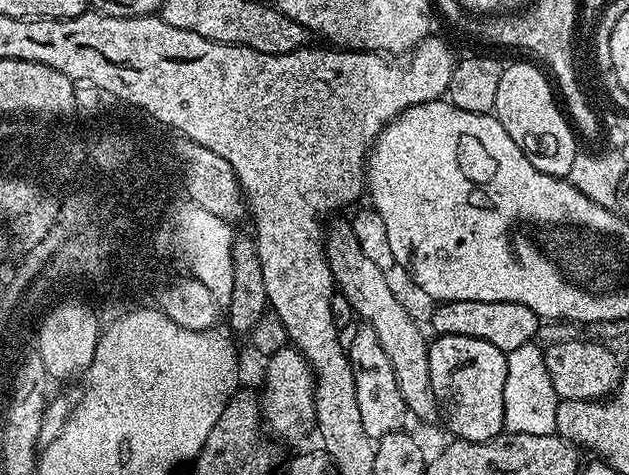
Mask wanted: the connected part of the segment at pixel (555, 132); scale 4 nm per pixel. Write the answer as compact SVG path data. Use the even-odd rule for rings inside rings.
M524 60L515 61L504 68L501 84L497 87L497 103L493 116L499 120L501 127L505 127L505 131L509 131L509 139L513 139L517 147L521 147L521 151L529 159L529 163L537 167L537 171L566 179L577 152L576 130L568 114L561 108L548 74L538 64Z

